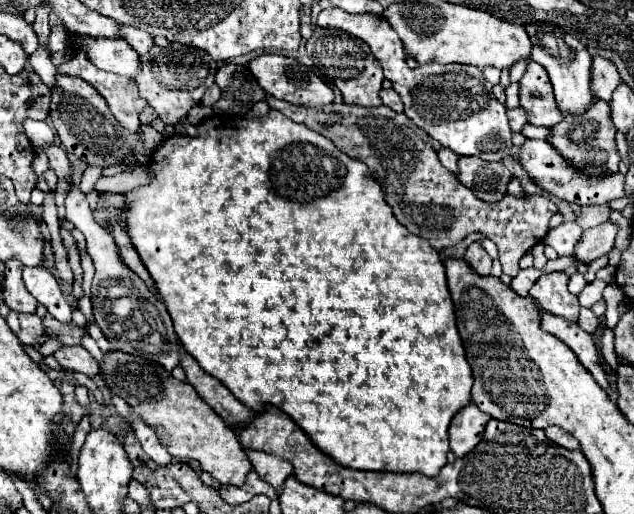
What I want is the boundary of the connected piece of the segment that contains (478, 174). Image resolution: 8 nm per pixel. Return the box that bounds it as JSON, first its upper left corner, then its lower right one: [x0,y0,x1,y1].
[459,158,511,202]

